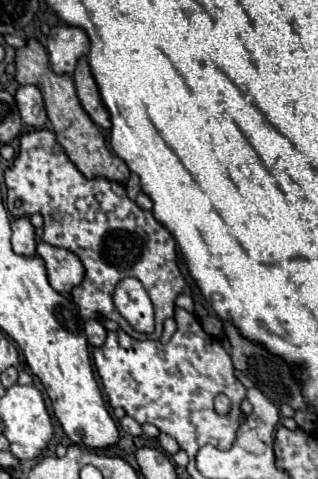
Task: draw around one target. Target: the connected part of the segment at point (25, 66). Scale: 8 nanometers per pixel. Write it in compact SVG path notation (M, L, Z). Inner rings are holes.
M26 38L26 46L16 50L16 82L22 84L32 84L36 88L40 88L44 102L46 102L46 112L48 112L48 120L54 126L54 134L58 138L58 142L62 144L62 148L66 150L66 154L70 156L70 160L76 164L76 168L86 176L86 178L96 178L96 176L106 176L108 180L126 182L126 176L130 174L130 170L126 170L126 164L108 150L104 136L100 134L98 126L90 120L90 116L84 112L78 96L76 96L76 88L70 76L62 74L54 74L48 68L48 54L42 48L40 42L36 42L34 38Z

